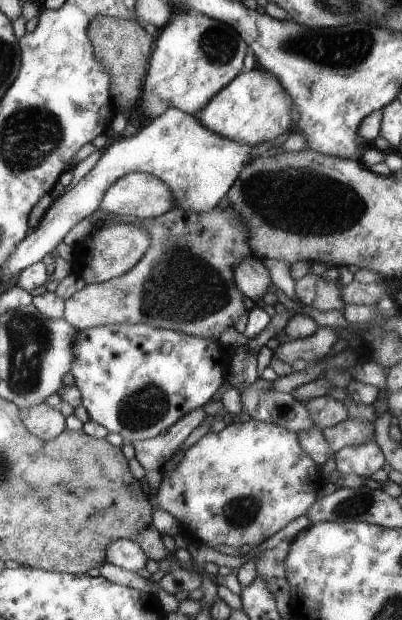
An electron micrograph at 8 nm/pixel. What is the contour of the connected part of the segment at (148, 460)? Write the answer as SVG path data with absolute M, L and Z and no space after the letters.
M215 397L211 401L211 407L202 405L202 408L195 408L177 420L164 433L155 437L133 442L135 458L140 462L146 473L153 470L162 470L164 464L170 460L173 453L190 436L194 430L208 415L209 411L220 406L220 398Z

